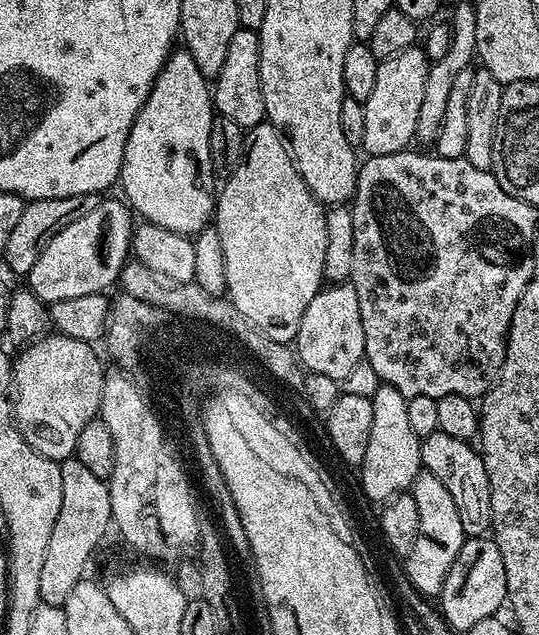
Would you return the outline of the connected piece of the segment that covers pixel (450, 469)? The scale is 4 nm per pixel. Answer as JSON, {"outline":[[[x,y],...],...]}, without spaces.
{"outline":[[[438,431],[422,437],[419,442],[423,468],[433,478],[438,478],[449,490],[461,514],[464,537],[487,536],[491,532],[491,495],[489,494],[489,474],[485,474],[485,462],[474,443],[453,438],[453,434]]]}

